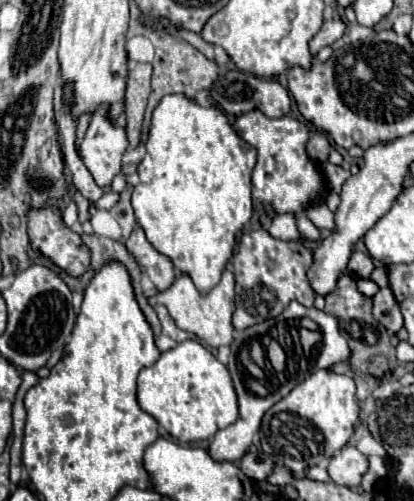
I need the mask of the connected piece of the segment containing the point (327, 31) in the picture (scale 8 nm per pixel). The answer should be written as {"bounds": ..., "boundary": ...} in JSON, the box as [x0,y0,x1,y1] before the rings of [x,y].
{"bounds":[310,20,346,56],"boundary":[[[328,20],[328,22],[324,22],[322,28],[320,28],[320,32],[318,32],[318,34],[312,38],[312,42],[310,42],[312,54],[316,56],[316,52],[318,52],[320,48],[332,46],[332,44],[344,34],[344,30],[346,30],[346,24],[344,24],[342,20]]]}

